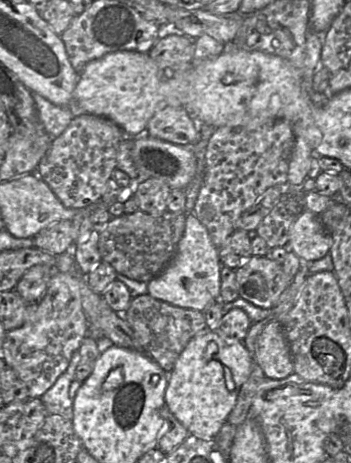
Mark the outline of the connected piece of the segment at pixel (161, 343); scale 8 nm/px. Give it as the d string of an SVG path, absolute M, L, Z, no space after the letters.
M150 295L133 298L125 312L117 312L134 331L141 350L152 358L166 373L170 373L189 341L207 328L201 311L185 309L157 300Z

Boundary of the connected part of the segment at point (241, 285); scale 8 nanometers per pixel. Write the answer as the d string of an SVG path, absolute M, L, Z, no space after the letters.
M251 256L235 274L239 297L262 309L272 309L292 282L282 264L266 256Z

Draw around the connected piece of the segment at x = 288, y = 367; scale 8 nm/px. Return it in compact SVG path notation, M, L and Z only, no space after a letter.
M278 321L268 323L256 341L254 361L267 379L282 380L294 373L283 328Z

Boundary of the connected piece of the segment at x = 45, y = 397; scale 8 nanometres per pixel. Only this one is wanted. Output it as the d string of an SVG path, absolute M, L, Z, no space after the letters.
M76 351L72 355L66 371L61 374L54 385L40 397L48 414L60 415L71 422L73 419L73 399L69 397L69 387L75 380L75 372L80 359L80 353Z

